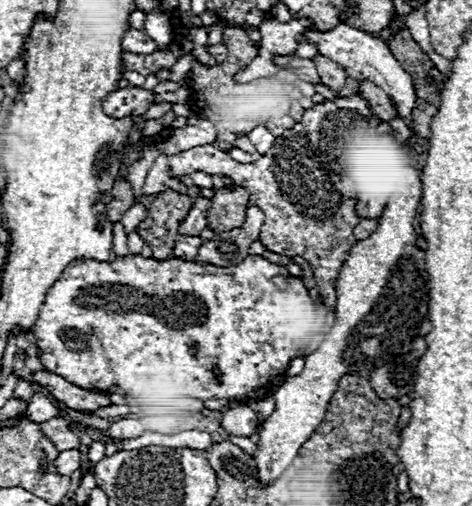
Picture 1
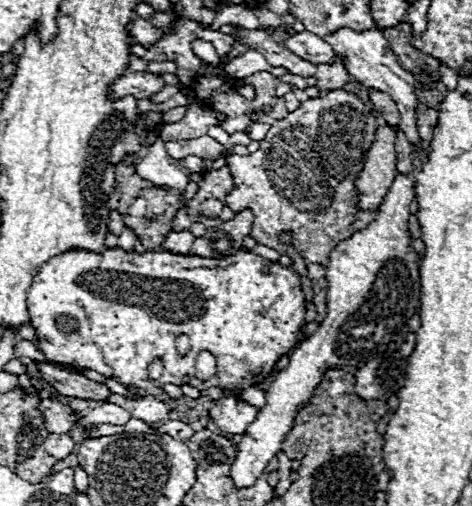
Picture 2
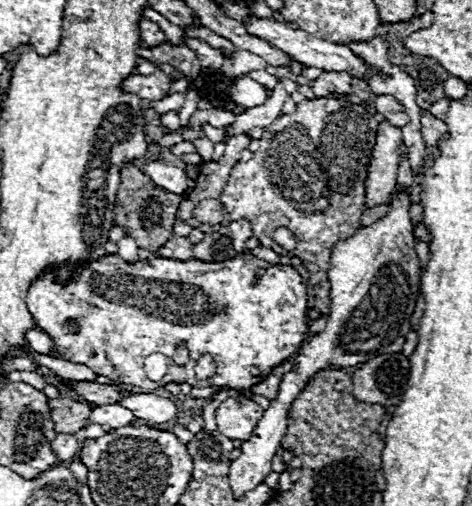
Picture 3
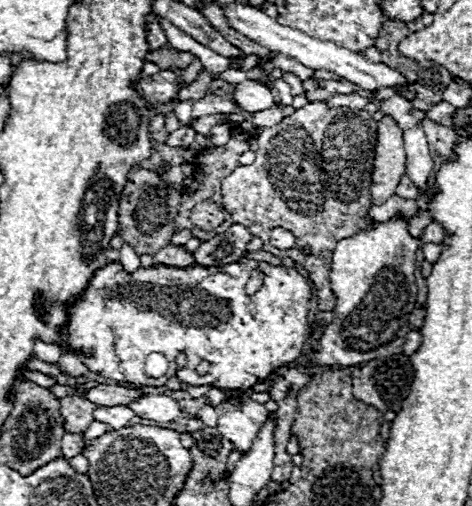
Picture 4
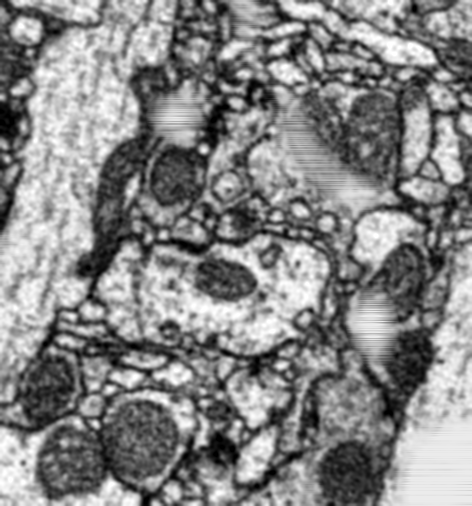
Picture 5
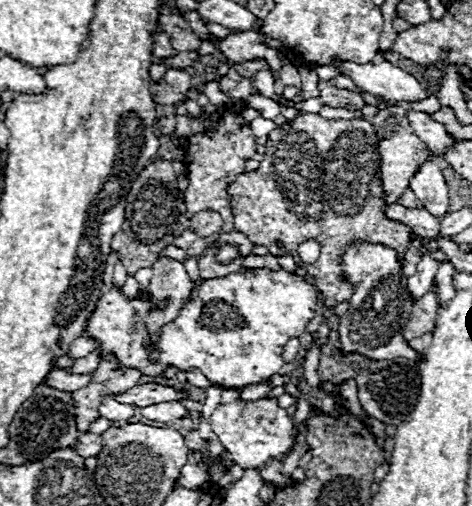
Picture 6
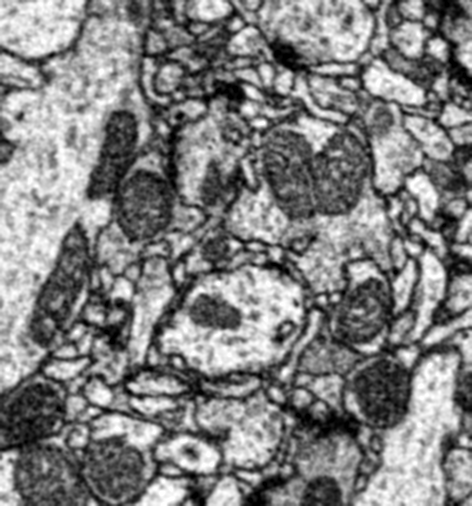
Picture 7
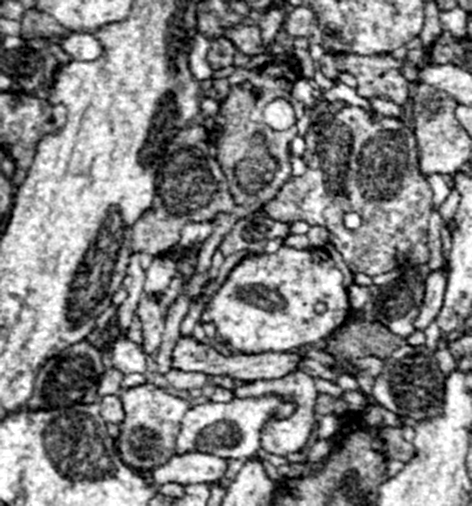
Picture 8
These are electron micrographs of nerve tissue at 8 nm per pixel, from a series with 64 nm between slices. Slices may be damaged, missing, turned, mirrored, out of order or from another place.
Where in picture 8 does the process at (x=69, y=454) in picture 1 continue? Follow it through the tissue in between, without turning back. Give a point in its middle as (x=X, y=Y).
(x=113, y=411)

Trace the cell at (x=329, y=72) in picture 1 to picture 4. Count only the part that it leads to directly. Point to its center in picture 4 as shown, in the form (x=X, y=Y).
(x=314, y=90)

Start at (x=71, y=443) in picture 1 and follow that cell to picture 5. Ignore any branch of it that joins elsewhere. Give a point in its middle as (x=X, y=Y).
(x=95, y=369)

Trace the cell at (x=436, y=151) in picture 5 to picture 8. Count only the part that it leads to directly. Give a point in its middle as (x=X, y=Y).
(x=464, y=282)

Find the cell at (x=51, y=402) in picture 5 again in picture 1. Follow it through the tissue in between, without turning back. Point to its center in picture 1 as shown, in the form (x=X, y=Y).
(x=14, y=452)

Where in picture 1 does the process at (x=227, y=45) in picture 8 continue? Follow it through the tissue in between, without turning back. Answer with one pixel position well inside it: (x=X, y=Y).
(x=127, y=102)

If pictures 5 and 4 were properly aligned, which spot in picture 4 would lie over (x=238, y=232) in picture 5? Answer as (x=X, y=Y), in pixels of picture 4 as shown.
(x=219, y=264)

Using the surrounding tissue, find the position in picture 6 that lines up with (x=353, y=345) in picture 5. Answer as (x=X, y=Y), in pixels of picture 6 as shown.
(x=339, y=372)

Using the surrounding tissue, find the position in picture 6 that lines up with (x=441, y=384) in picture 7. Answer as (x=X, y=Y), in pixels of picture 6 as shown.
(x=456, y=386)

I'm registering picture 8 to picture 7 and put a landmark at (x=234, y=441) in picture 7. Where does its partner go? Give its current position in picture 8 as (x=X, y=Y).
(x=265, y=420)

